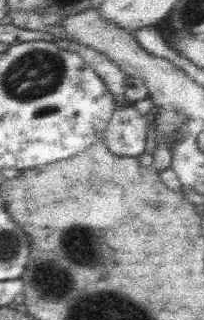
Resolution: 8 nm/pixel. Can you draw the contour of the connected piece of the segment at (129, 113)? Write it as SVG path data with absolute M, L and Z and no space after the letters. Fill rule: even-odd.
M127 103L114 111L102 138L111 153L138 158L144 152L147 134L147 117Z

